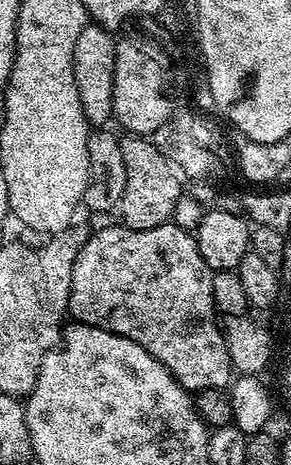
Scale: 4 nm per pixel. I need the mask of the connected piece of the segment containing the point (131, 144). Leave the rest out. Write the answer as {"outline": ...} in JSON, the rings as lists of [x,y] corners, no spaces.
{"outline":[[[122,136],[121,150],[127,183],[123,183],[123,195],[116,208],[116,212],[121,213],[120,224],[135,231],[147,231],[166,224],[175,211],[175,199],[179,199],[183,192],[182,178],[148,136]]]}

